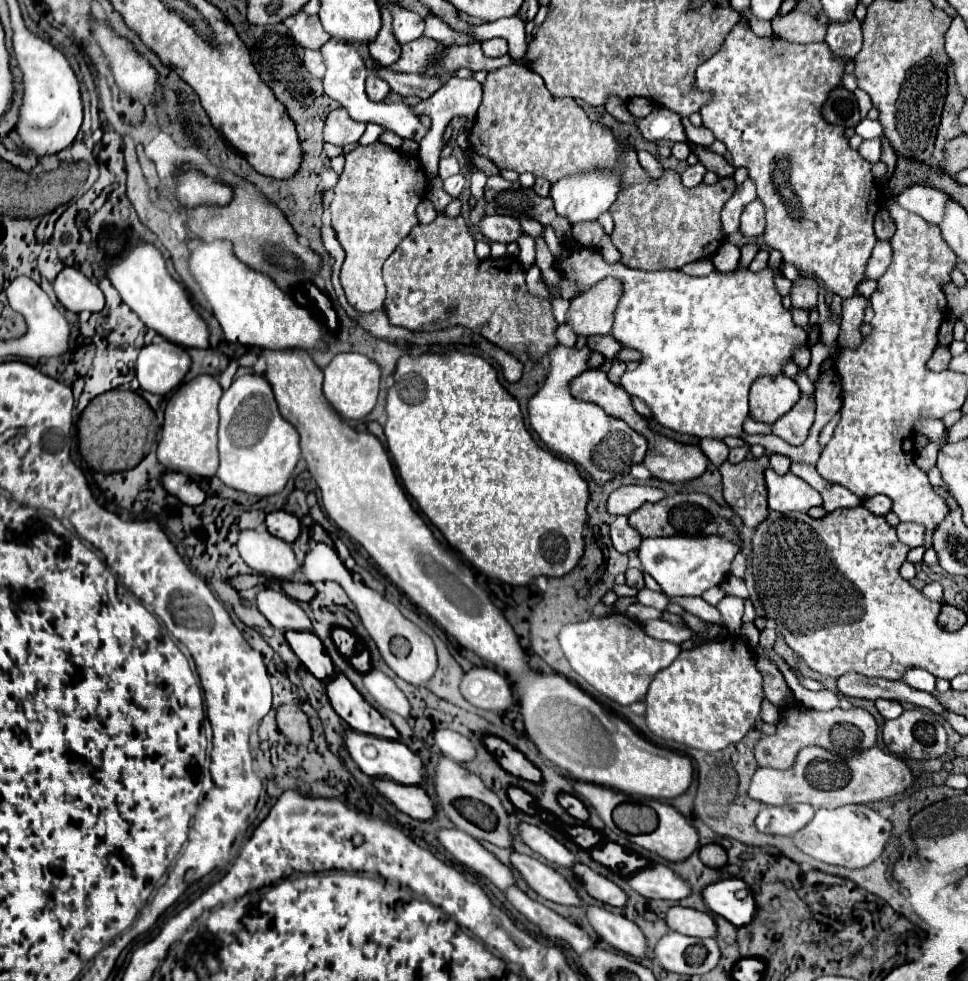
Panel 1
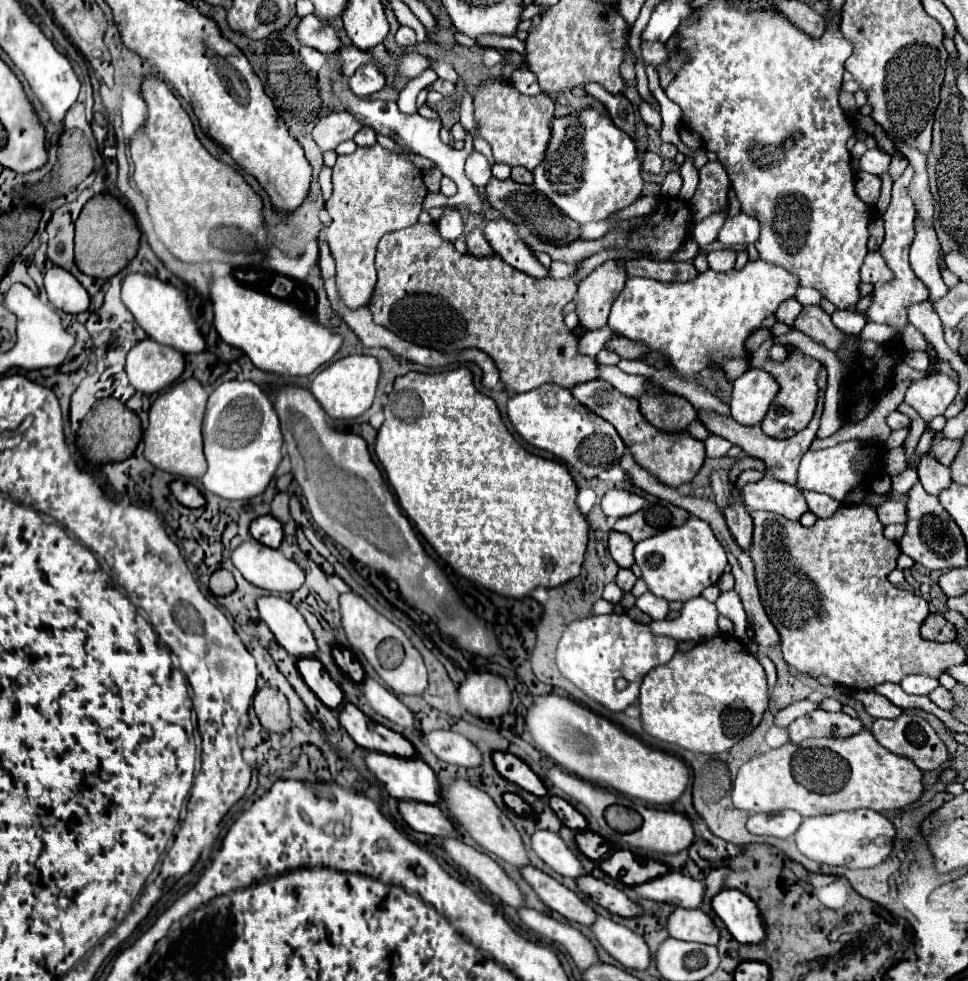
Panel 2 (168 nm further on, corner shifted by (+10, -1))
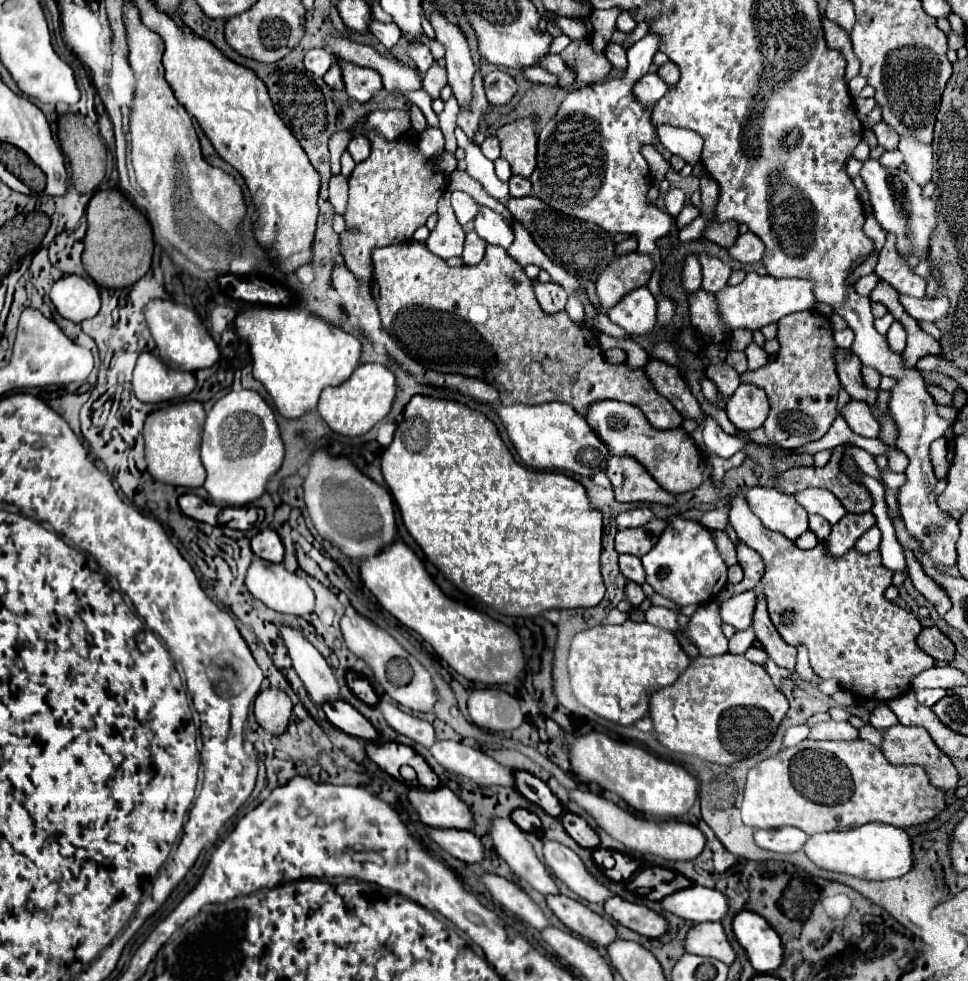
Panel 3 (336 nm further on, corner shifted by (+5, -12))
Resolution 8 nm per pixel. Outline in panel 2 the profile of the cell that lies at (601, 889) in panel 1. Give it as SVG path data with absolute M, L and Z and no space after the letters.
M585 875L585 877L577 879L577 885L595 903L599 903L601 907L605 907L607 911L611 911L615 915L621 915L621 917L639 917L639 915L643 915L643 909L637 903L633 903L623 891L607 885L601 879Z

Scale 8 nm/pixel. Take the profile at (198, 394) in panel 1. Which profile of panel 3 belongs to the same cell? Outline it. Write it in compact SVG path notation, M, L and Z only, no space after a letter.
M182 400L168 404L146 418L144 424L144 442L146 442L146 462L148 472L154 480L172 484L198 488L206 480L206 468L200 460L200 442L202 442L202 424L206 420L206 410L202 402Z

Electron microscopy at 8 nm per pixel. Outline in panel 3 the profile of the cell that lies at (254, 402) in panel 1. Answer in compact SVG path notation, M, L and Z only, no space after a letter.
M254 390L228 392L208 412L202 436L202 462L208 470L206 492L216 506L246 506L266 492L268 480L280 470L284 444L272 408Z

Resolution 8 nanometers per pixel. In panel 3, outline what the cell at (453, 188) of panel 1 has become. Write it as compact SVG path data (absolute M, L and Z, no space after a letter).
M452 192L452 208L456 212L456 218L460 220L460 224L466 224L470 220L474 220L476 212L478 212L478 204L476 200L466 194L466 192Z

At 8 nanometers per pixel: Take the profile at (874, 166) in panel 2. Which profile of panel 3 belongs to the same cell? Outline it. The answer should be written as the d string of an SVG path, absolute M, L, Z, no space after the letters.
M866 160L860 176L868 186L872 210L878 224L886 232L896 234L898 250L906 256L906 260L910 262L910 268L914 268L918 260L924 256L924 252L928 250L930 234L936 228L934 202L922 196L922 188L908 176L908 172L902 172L898 168L886 168L878 160Z

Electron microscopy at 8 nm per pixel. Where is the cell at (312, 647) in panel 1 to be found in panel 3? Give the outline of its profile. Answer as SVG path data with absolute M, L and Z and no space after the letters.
M334 700L334 702L328 702L328 704L322 704L322 710L326 714L326 718L336 726L340 728L342 732L350 734L350 736L358 736L358 738L364 738L364 740L376 740L378 734L374 730L374 726L354 708L350 706L348 702L344 700Z

